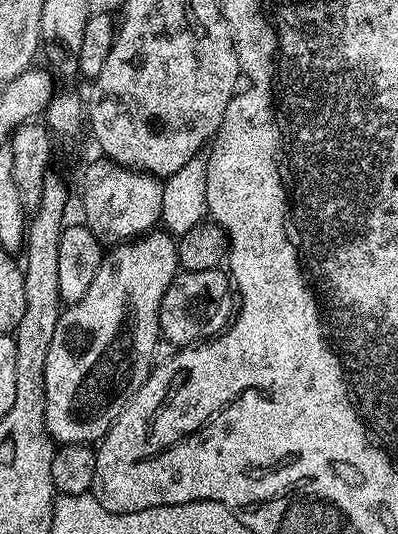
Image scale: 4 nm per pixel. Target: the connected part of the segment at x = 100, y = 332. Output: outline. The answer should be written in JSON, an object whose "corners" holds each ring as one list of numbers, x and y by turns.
{"corners":[[163,229,148,231,147,234,141,235,137,239,112,246,104,254,103,264,97,269,97,277,93,277,93,285,89,285,85,297,81,297,81,301,70,304,60,314,57,321,57,333,53,333,53,345,49,345,49,357,45,357,45,421,47,422,47,432,56,444,85,443,91,445,102,439,113,425,115,418,125,409,125,405,129,404,130,398,141,389,142,383,146,381,153,370,154,346,161,338,159,333,161,301,165,297,165,289,169,289,169,285,175,280,179,270,179,249,176,240]]}

